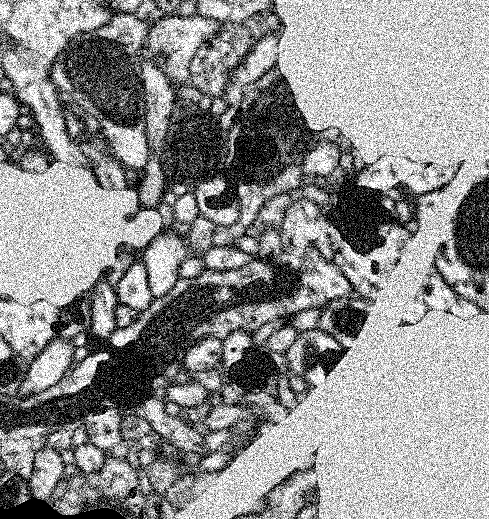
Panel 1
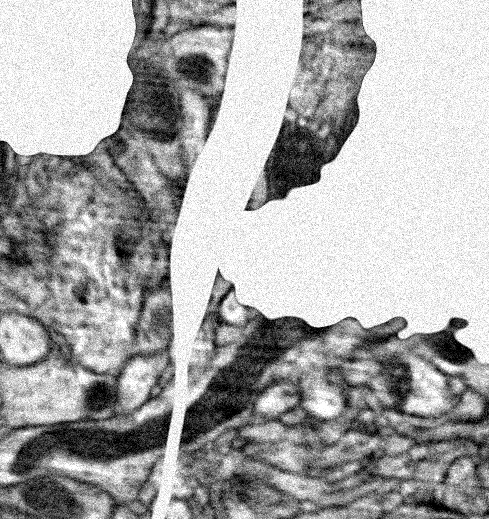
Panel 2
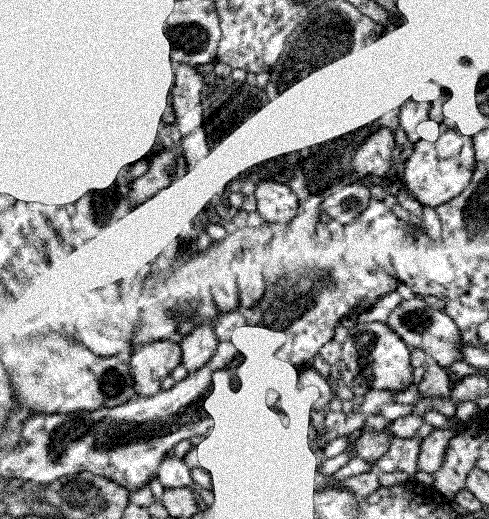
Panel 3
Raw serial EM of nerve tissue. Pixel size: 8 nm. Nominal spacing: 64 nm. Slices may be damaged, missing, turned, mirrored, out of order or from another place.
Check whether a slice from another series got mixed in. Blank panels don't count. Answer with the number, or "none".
none

